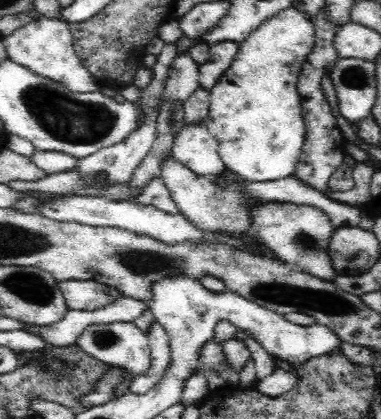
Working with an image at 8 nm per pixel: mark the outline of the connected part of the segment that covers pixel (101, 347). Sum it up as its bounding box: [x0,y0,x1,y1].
[75,322,152,378]

